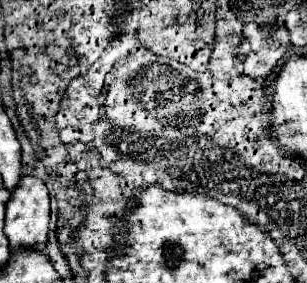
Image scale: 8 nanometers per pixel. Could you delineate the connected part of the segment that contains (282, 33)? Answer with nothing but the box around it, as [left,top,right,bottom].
[243,22,291,78]

